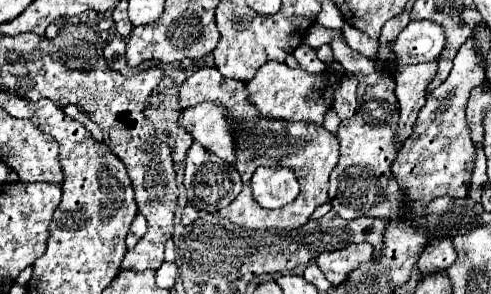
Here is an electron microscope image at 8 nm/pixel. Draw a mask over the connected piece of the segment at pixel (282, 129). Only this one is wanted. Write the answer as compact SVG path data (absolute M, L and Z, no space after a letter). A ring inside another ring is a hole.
M199 68L179 88L181 108L189 108L189 106L201 104L201 102L215 102L215 104L221 104L225 110L229 110L231 132L233 132L235 146L237 146L235 168L237 168L237 172L241 172L243 190L227 208L219 210L219 214L223 218L229 218L231 222L235 222L239 226L247 226L247 228L255 228L255 230L259 230L259 228L293 230L293 228L303 226L311 218L313 210L329 200L327 182L329 182L329 174L335 168L337 158L339 158L339 140L335 134L325 130L321 124L313 124L313 122L287 122L287 120L275 120L275 118L263 120L259 110L255 108L255 104L249 102L245 82L227 80L219 74L217 68ZM259 166L291 168L301 186L299 196L291 204L287 204L279 210L261 208L255 202L255 198L251 196L251 186L249 186L251 176Z

